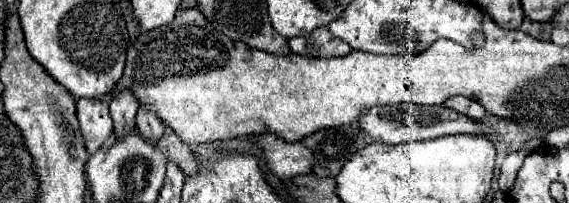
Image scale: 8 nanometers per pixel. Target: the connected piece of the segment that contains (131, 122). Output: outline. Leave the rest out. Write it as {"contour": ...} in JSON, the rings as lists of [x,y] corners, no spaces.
{"contour":[[[125,90],[125,94],[121,92],[109,102],[109,108],[111,108],[111,118],[115,122],[115,138],[119,142],[121,138],[125,138],[125,134],[133,132],[139,104],[137,104],[137,98],[129,94],[129,90]]]}

